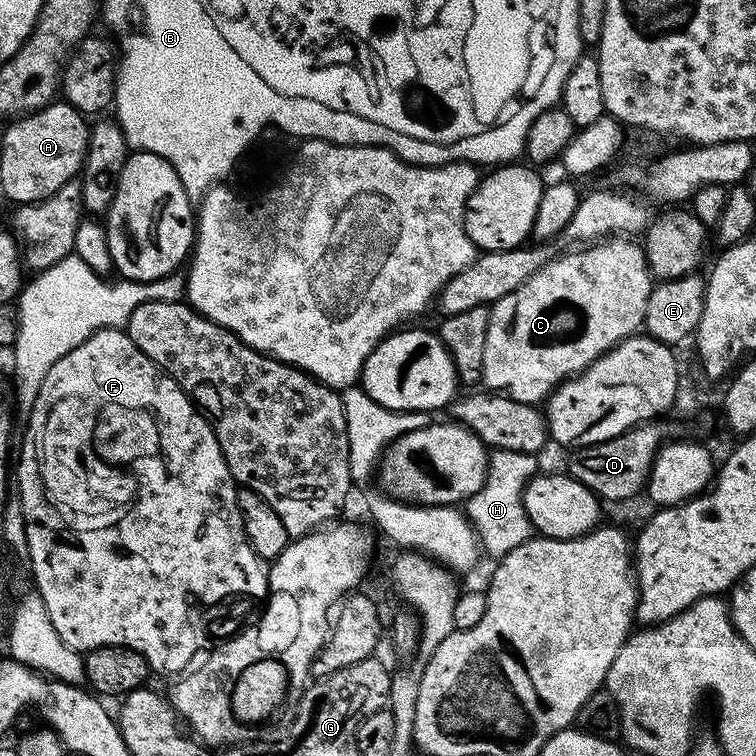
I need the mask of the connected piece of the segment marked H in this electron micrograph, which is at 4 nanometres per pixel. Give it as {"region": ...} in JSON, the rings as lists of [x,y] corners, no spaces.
{"region":[[[495,449],[488,460],[486,478],[477,494],[464,504],[464,513],[480,541],[481,549],[498,560],[516,549],[534,534],[532,523],[524,508],[524,490],[529,480],[537,475],[537,457],[522,451]]]}

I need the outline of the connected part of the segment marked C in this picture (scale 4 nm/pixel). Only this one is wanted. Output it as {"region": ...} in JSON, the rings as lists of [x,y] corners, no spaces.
{"region":[[[613,234],[599,242],[592,242],[587,246],[577,247],[580,248],[577,252],[568,252],[565,256],[557,255],[549,260],[547,264],[542,265],[530,278],[526,278],[526,282],[522,282],[522,286],[518,286],[518,290],[506,294],[506,298],[498,298],[498,302],[491,305],[488,313],[486,354],[482,354],[483,387],[494,393],[504,393],[505,396],[516,399],[518,402],[535,406],[539,405],[541,402],[547,401],[548,397],[552,395],[552,391],[556,389],[556,385],[564,383],[570,376],[583,372],[599,356],[609,352],[620,340],[625,340],[627,336],[639,333],[644,323],[647,299],[650,298],[654,287],[654,277],[648,271],[648,259],[644,256],[643,247],[637,241],[635,244],[632,240],[635,239],[629,238],[624,234]]]}

